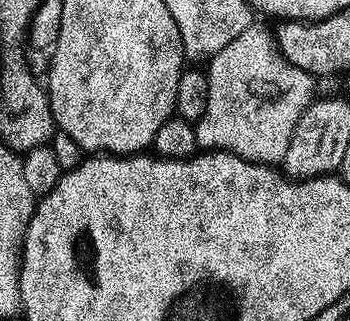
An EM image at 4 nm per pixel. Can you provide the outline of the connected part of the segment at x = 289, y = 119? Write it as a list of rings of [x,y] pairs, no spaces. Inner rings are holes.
[[[251,26],[233,42],[228,42],[220,54],[208,61],[208,106],[202,117],[194,124],[199,149],[231,152],[250,164],[281,165],[288,154],[288,142],[292,142],[292,130],[296,122],[315,99],[315,77],[292,66],[282,57],[275,37],[268,36],[259,26]]]

